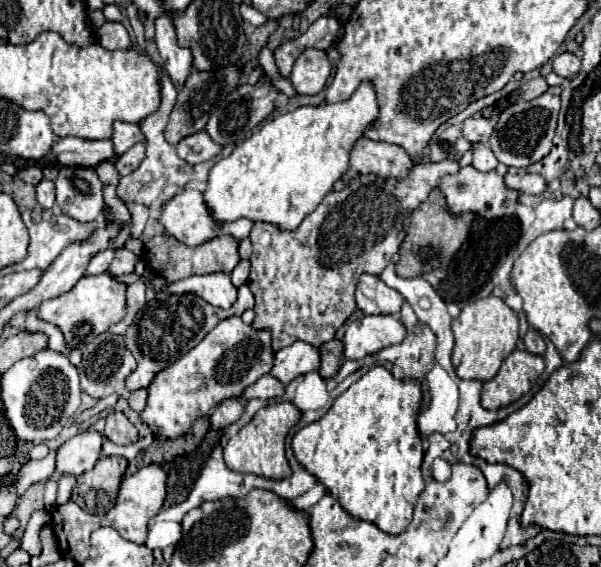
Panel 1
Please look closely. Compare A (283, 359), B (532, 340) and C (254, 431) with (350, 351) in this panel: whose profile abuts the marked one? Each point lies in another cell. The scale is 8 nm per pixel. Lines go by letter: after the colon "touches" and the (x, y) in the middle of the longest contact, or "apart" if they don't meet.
A: apart
B: apart
C: apart

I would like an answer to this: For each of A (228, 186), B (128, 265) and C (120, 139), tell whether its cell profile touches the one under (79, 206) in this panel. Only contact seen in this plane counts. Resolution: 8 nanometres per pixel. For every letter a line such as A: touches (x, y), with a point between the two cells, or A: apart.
A: apart
B: apart
C: apart

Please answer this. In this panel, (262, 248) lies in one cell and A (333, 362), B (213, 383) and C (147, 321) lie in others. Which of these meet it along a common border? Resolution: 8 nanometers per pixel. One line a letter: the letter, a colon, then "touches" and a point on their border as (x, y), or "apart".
A: touches (327, 341)
B: touches (270, 335)
C: touches (251, 293)

